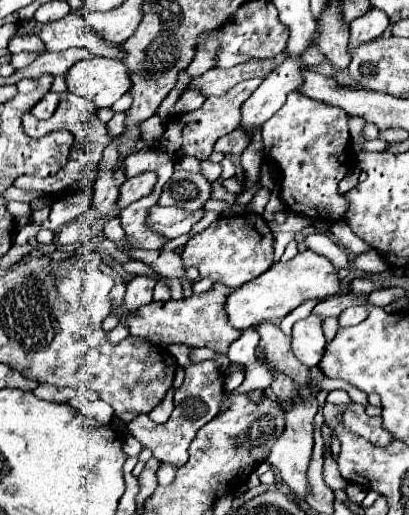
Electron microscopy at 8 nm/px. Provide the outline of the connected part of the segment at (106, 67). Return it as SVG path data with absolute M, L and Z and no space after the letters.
M83 59L69 69L67 89L93 101L95 107L111 107L123 93L131 89L129 69L117 59Z

